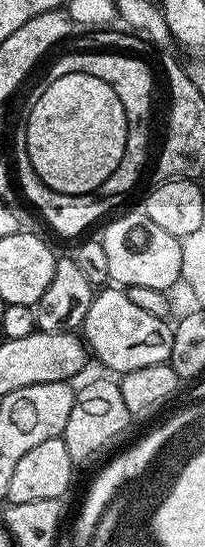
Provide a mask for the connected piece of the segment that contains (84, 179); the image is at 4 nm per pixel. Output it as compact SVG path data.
M68 75L68 79L58 79L55 86L48 90L32 113L29 134L26 137L26 149L32 154L32 163L36 163L36 171L52 183L52 187L60 187L60 191L88 191L88 187L96 187L112 167L116 167L116 159L120 159L120 151L124 151L124 111L120 111L122 102L116 103L114 89L108 91L104 81L96 83L98 77L88 79L89 75Z

